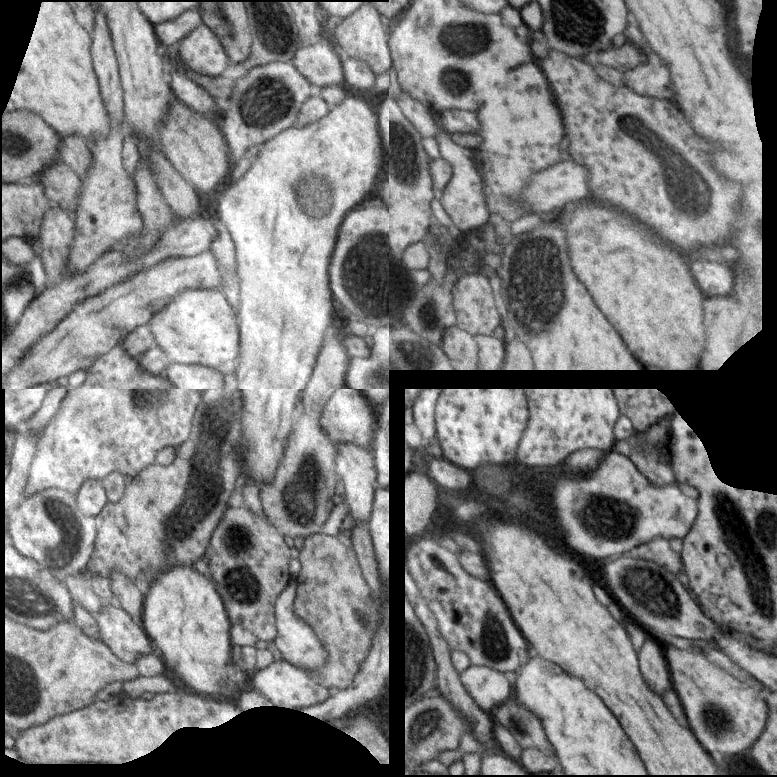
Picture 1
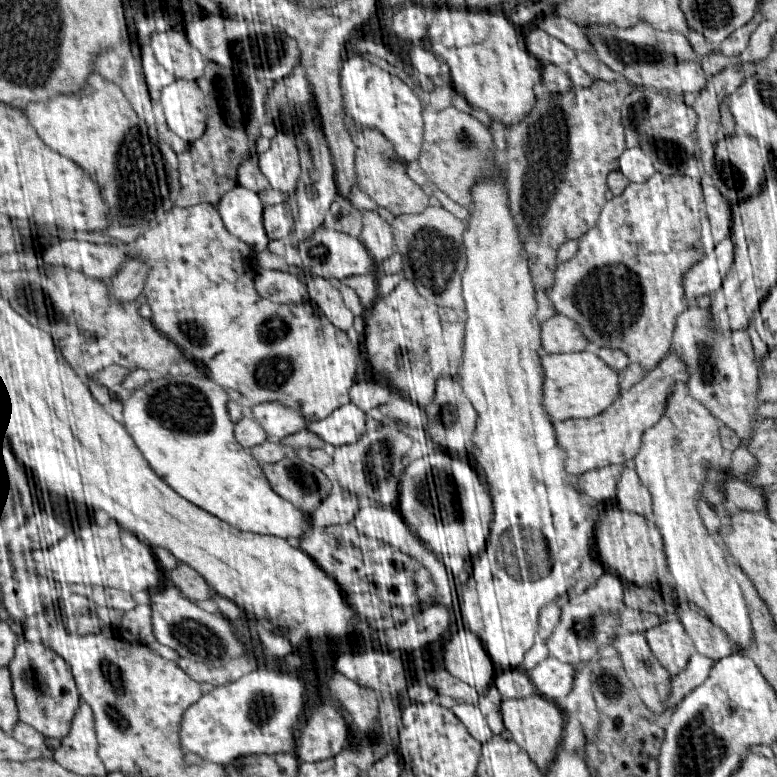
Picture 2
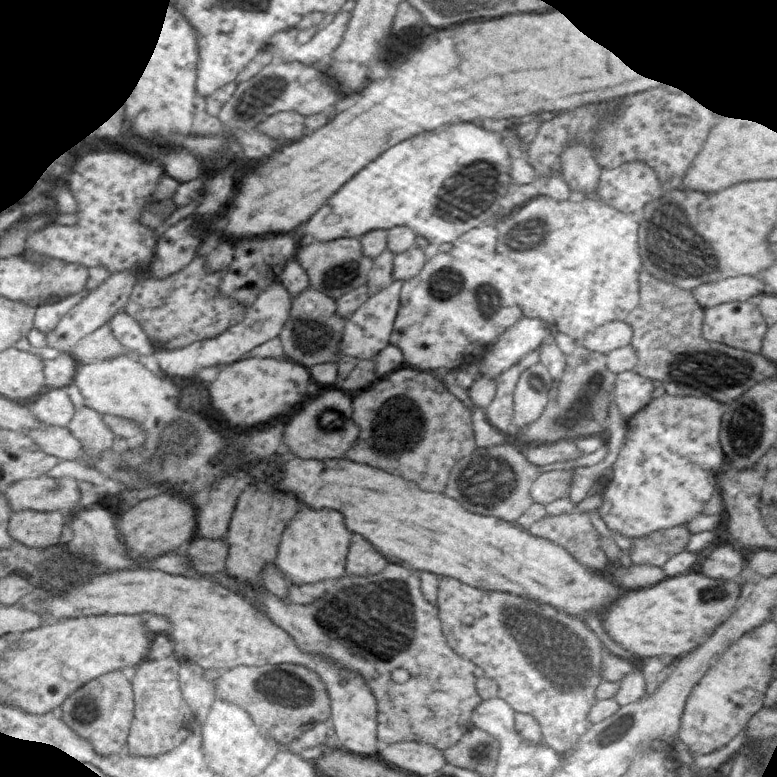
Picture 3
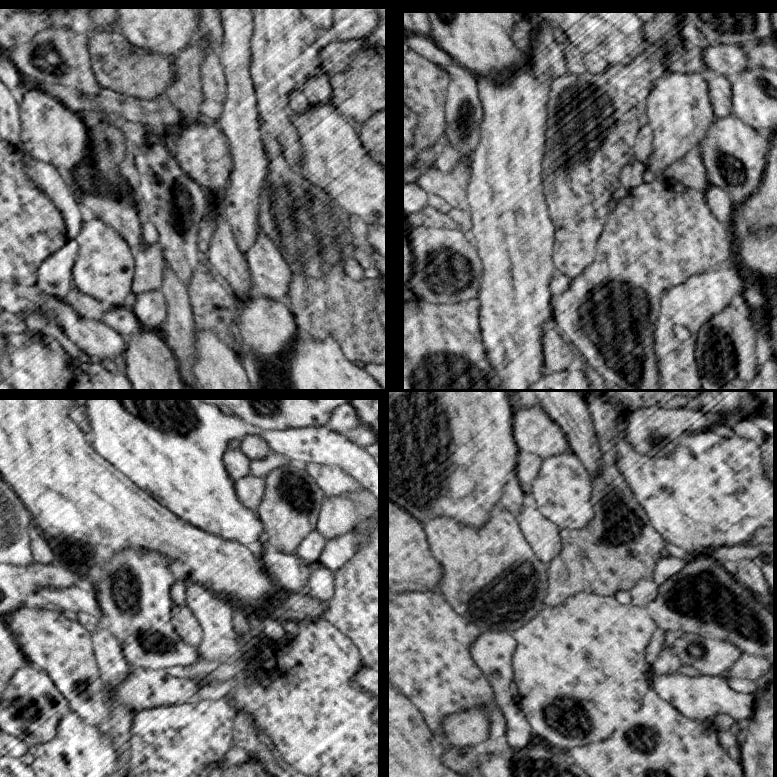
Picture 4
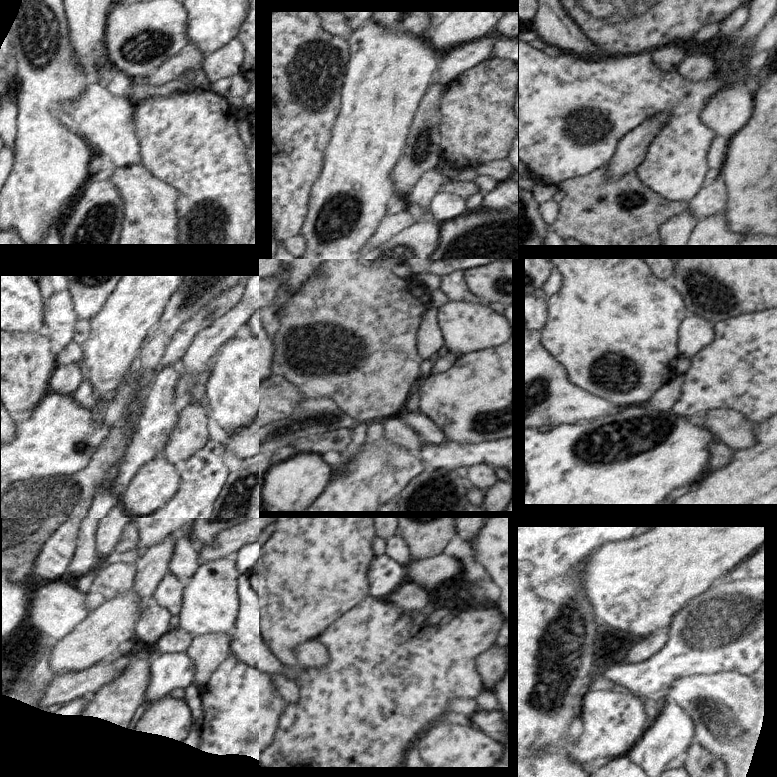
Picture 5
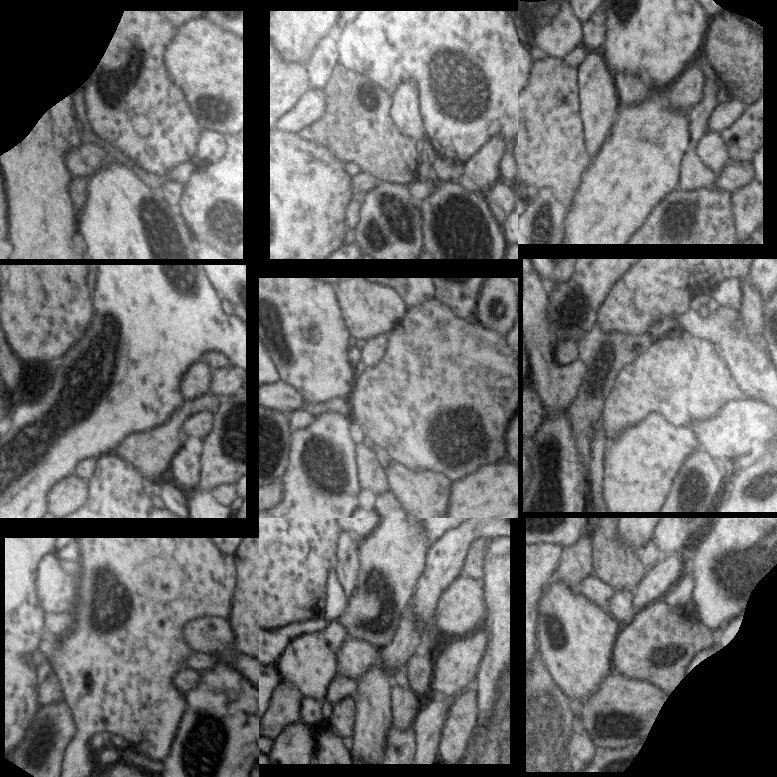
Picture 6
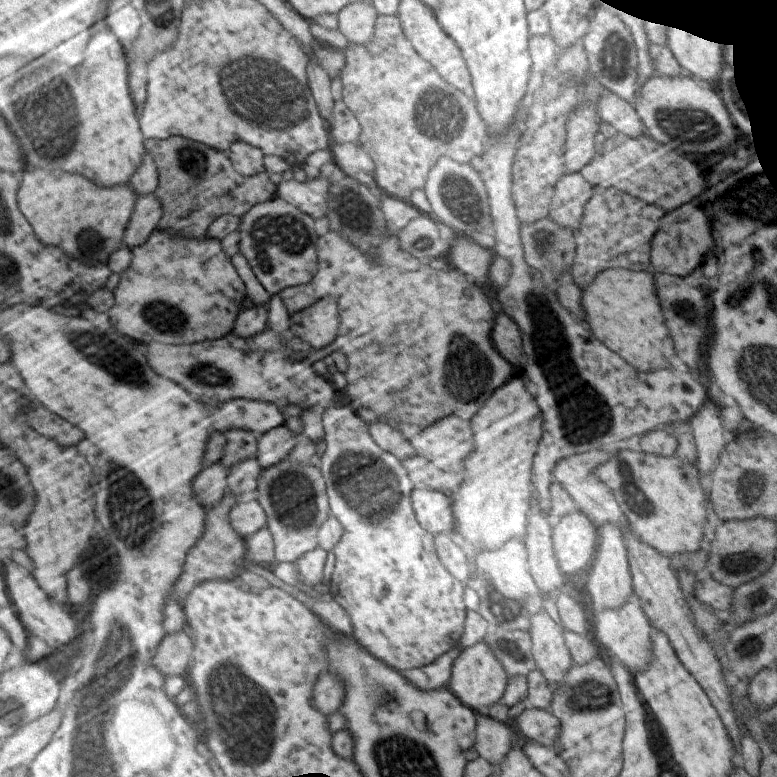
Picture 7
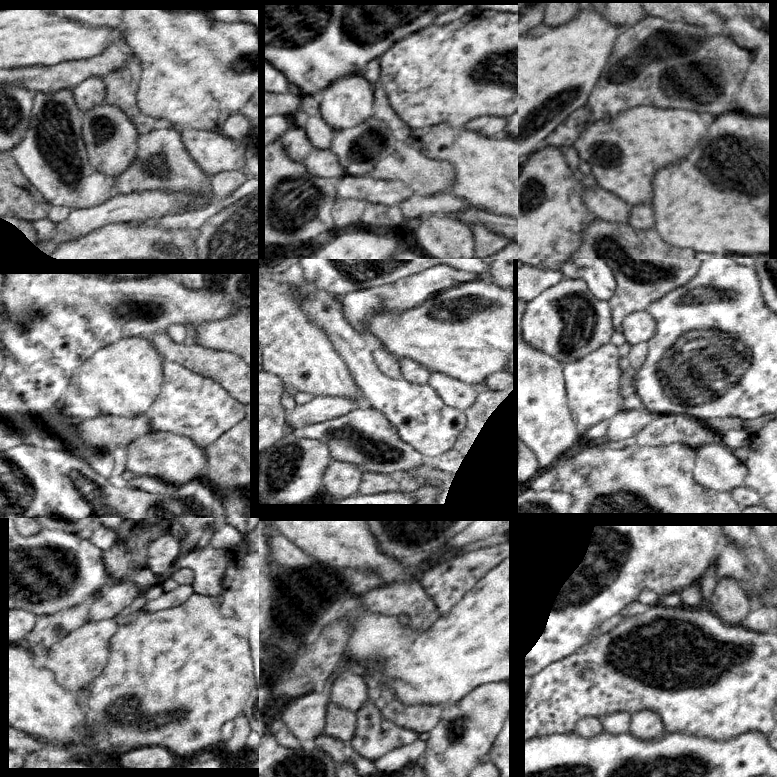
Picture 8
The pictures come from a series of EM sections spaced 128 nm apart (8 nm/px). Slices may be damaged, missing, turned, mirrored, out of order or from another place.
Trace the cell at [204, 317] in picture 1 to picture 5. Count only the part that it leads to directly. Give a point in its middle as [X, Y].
[242, 378]

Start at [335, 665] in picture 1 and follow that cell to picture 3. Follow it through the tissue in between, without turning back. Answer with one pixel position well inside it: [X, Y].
[549, 485]

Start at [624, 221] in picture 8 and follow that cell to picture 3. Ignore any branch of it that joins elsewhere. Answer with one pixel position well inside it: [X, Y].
[707, 296]

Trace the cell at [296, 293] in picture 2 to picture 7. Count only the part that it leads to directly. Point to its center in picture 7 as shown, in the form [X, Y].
[319, 326]

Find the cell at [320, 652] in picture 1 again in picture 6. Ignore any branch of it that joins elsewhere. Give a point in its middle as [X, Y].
[440, 30]

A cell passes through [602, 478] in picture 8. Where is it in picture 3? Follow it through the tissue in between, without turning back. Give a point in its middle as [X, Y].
[653, 551]

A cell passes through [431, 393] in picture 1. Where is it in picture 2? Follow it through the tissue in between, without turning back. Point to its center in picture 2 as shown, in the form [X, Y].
[472, 717]

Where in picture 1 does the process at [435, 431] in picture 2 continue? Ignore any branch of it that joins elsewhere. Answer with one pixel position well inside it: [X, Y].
[300, 496]

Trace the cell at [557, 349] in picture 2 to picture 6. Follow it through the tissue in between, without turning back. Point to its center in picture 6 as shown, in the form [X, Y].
[528, 413]

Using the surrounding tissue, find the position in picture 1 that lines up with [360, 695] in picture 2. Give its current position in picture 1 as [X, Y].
[529, 494]

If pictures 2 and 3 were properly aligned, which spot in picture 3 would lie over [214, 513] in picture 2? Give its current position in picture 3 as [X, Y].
[351, 177]

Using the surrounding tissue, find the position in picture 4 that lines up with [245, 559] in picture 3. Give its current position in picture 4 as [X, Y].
[212, 65]

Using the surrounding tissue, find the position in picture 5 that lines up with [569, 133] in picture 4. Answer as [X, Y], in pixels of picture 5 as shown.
[322, 95]

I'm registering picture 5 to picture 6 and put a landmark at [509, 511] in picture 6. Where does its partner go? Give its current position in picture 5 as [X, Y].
[230, 379]

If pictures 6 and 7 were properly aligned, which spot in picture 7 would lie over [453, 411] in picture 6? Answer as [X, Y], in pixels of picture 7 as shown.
[445, 357]

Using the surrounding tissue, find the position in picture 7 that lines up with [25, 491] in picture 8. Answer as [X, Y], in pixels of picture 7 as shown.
[747, 356]

